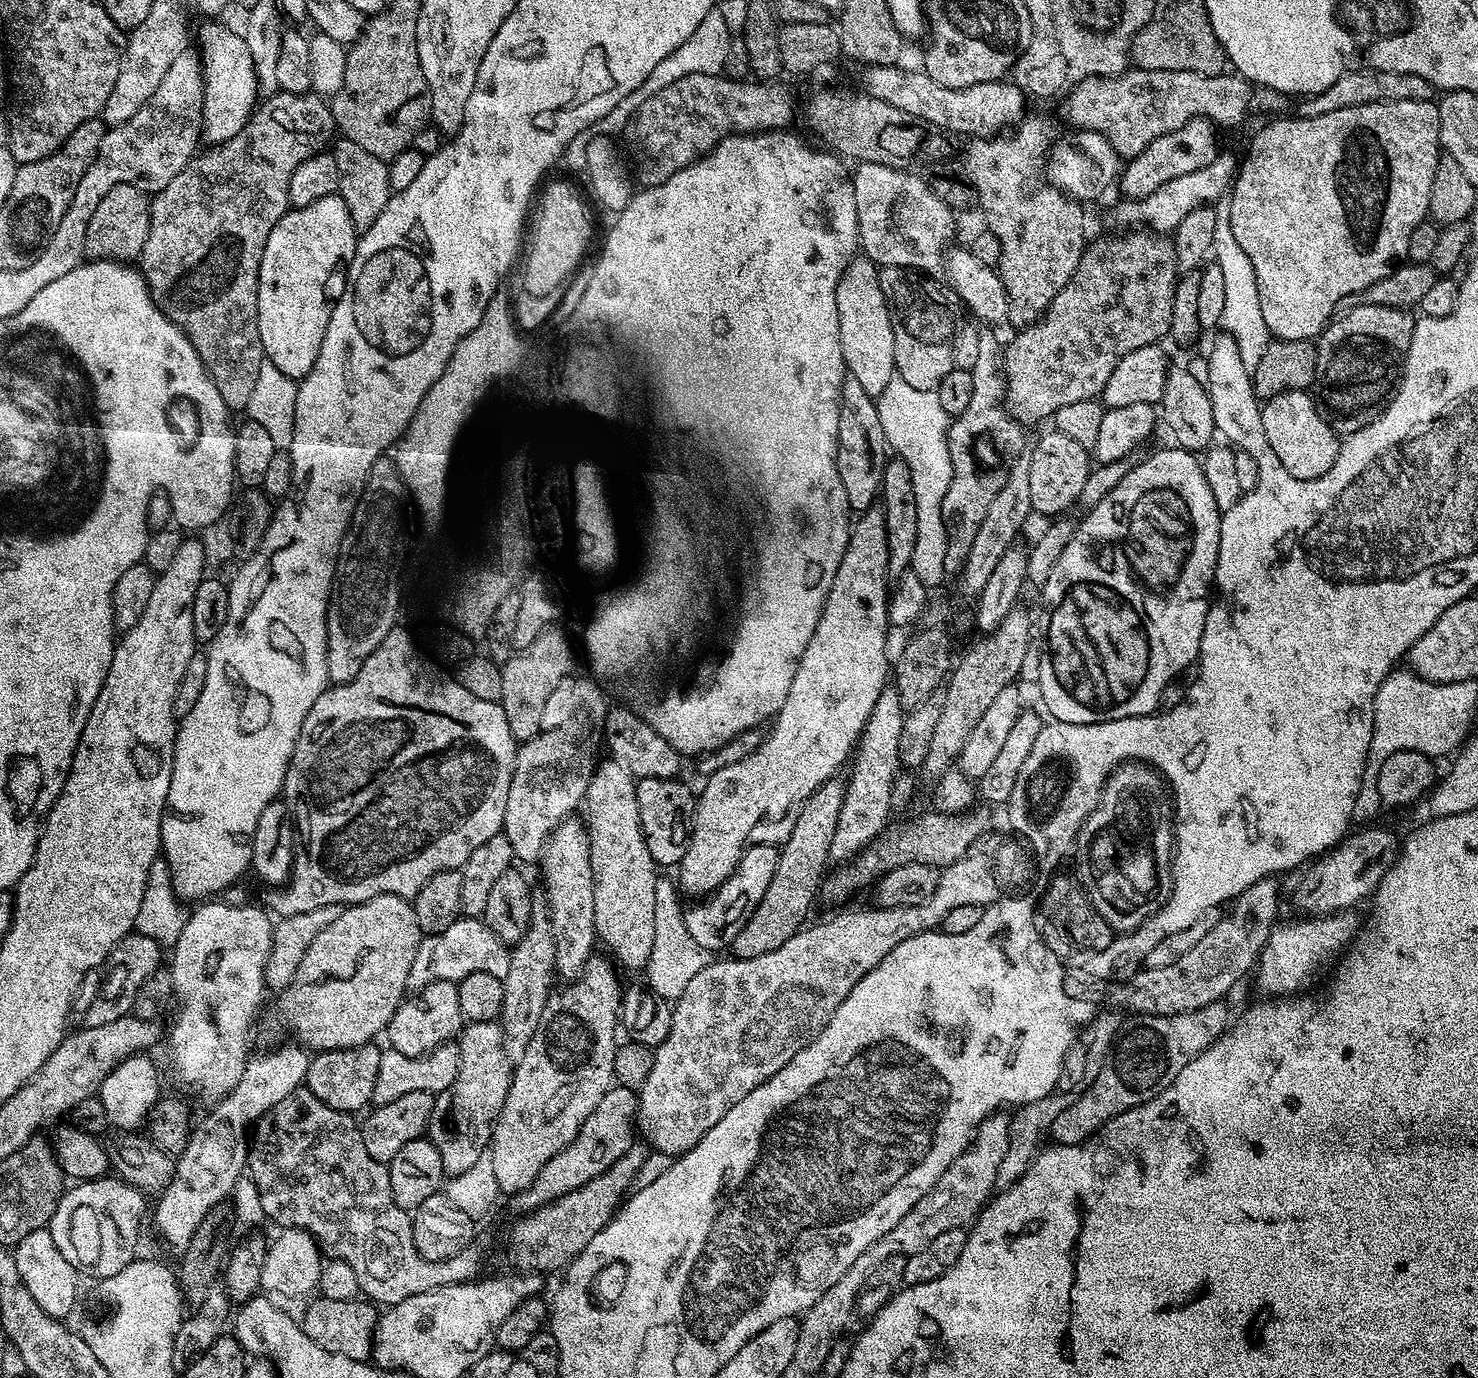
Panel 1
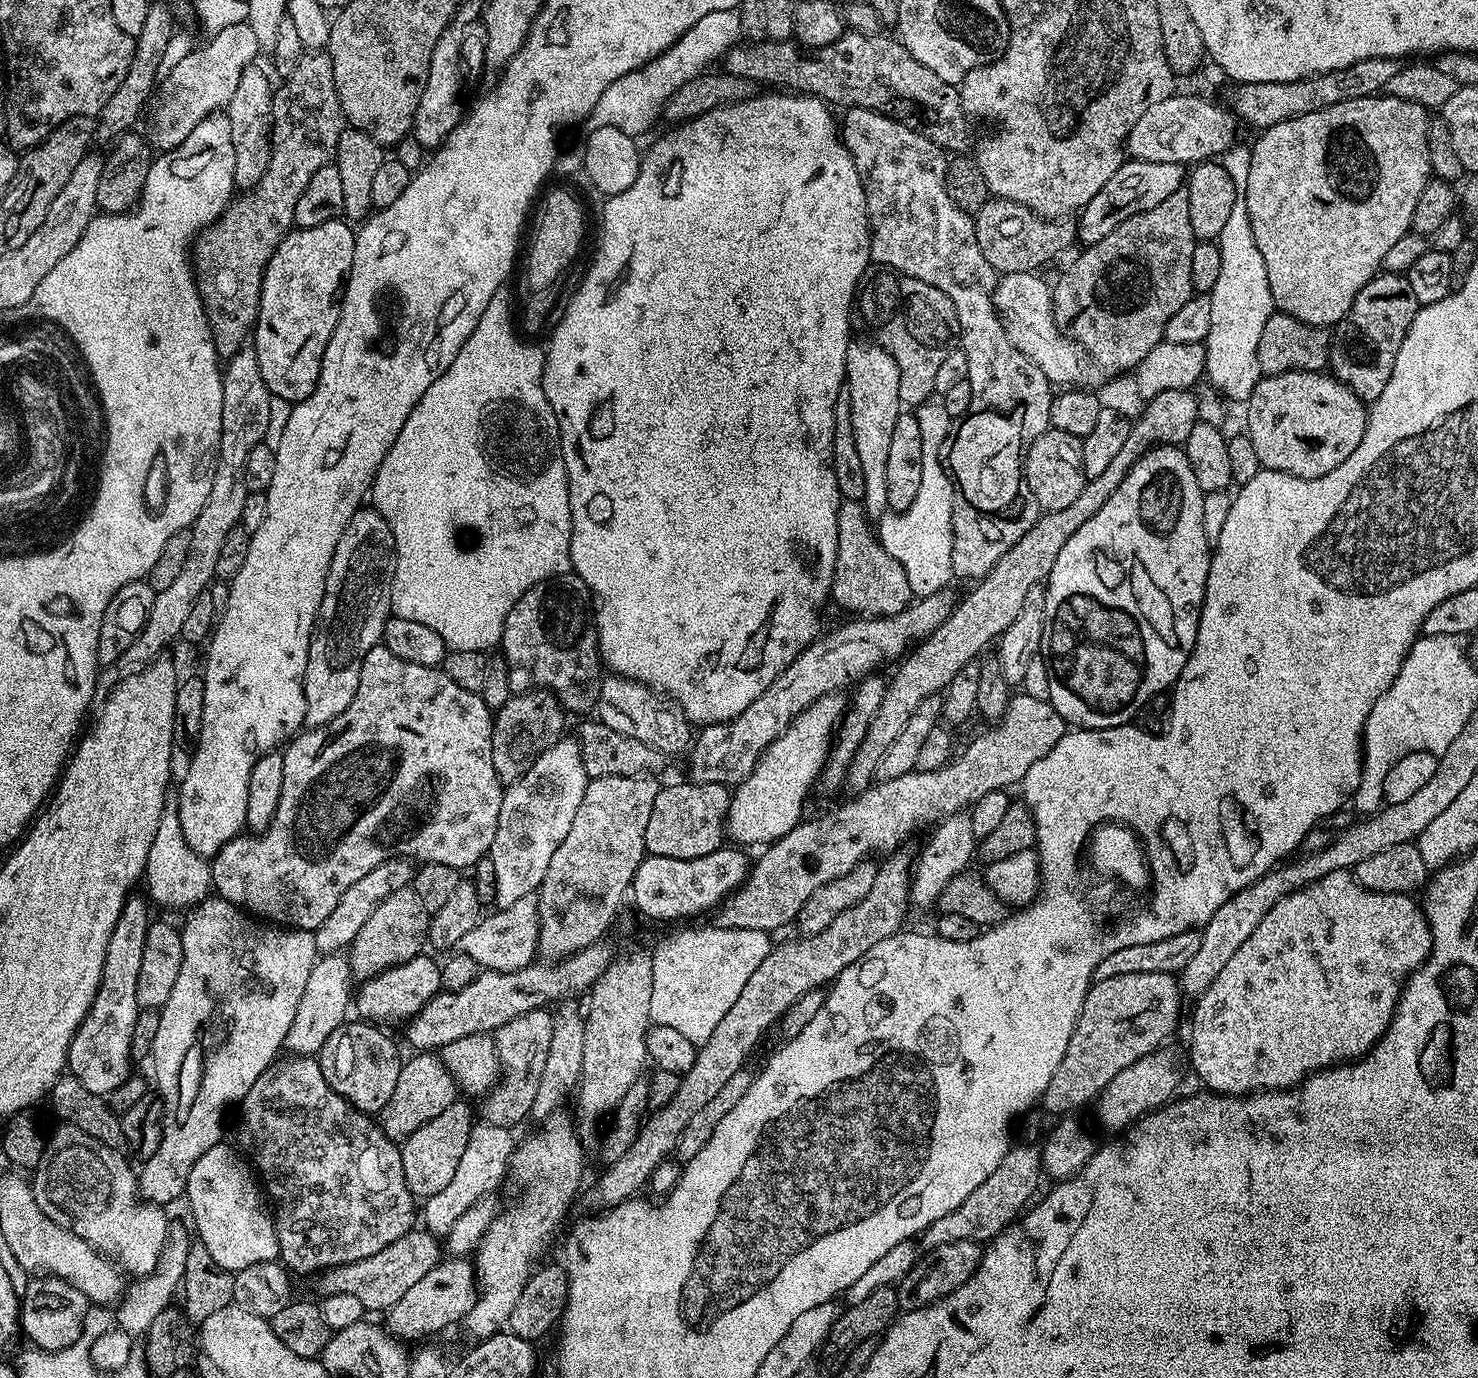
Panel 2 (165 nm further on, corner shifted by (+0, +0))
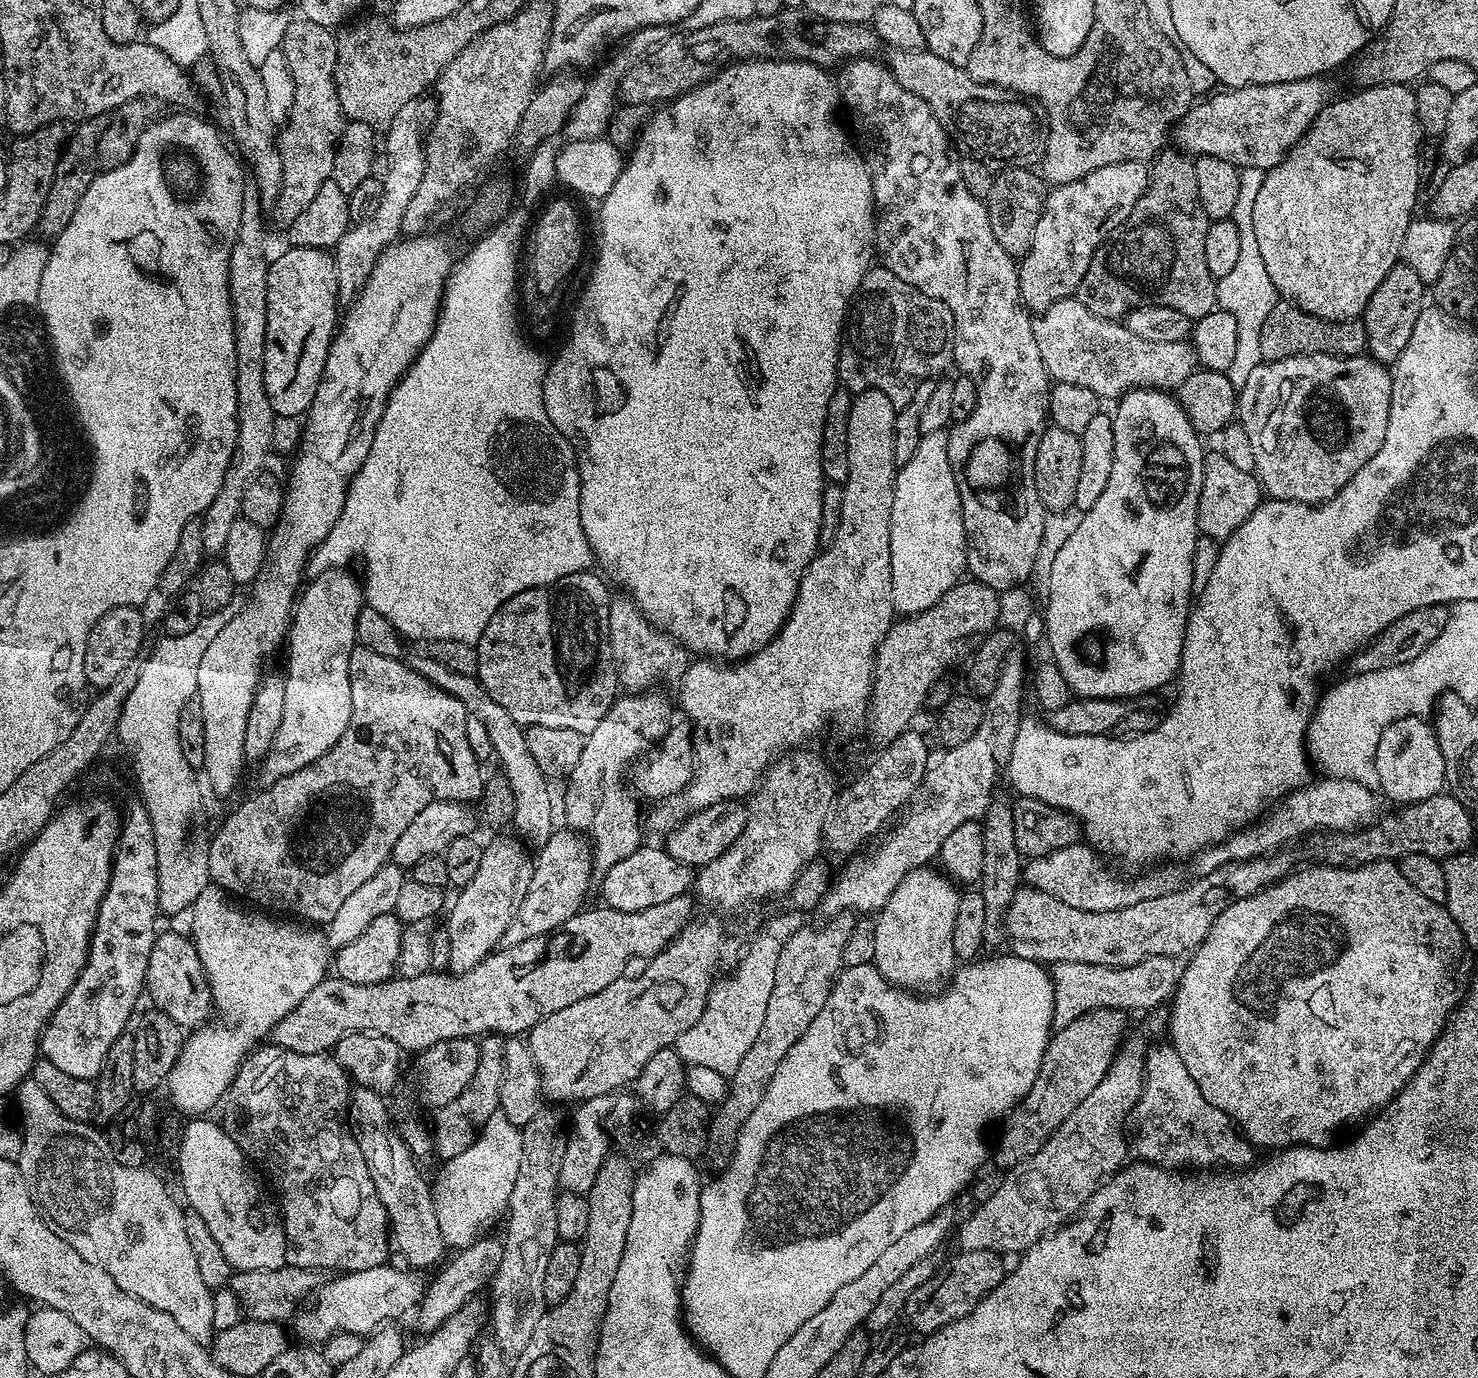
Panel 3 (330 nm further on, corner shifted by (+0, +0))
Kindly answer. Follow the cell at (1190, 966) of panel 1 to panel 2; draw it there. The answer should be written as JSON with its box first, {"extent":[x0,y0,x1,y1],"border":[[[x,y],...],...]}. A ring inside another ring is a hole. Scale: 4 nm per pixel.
{"extent":[1043,972,1180,1114],"border":[[[1171,972],[1118,974],[1114,978],[1096,980],[1084,995],[1074,1034],[1070,1034],[1070,1046],[1066,1046],[1058,1070],[1050,1077],[1050,1086],[1046,1086],[1043,1111],[1072,1114],[1083,1104],[1091,1105],[1118,1070],[1124,1070],[1167,1041],[1164,1039],[1180,1020],[1180,1000],[1180,981]]]}

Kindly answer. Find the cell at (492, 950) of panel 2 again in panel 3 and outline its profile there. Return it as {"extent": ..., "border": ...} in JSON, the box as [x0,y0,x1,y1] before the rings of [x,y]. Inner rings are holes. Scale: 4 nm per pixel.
{"extent":[499,830,594,947],"border":[[[575,830],[563,831],[553,831],[552,837],[539,845],[537,852],[540,853],[534,856],[526,898],[520,903],[510,926],[506,926],[506,934],[502,934],[499,947],[518,946],[518,942],[526,942],[526,938],[538,938],[552,932],[585,907],[584,894],[594,877],[592,846],[587,836]]]}

